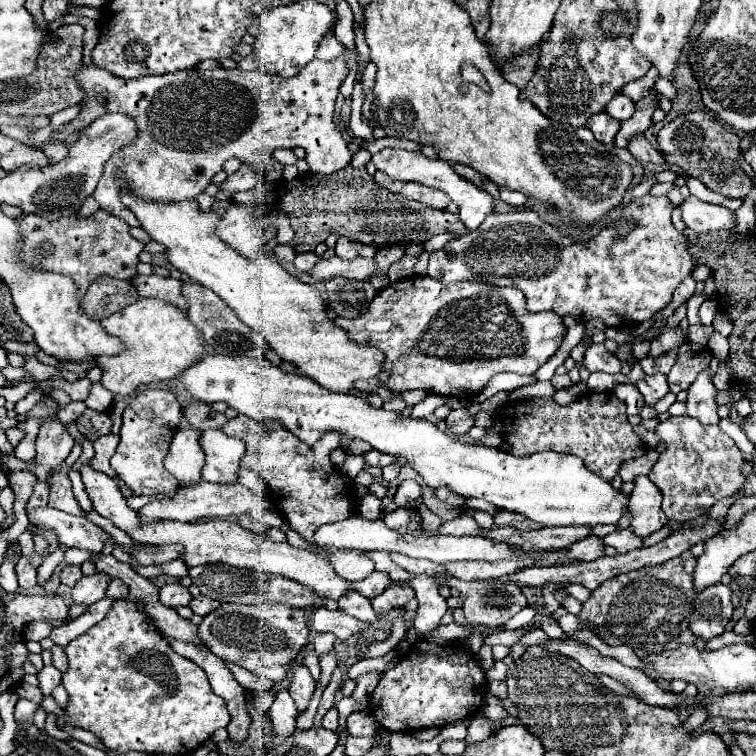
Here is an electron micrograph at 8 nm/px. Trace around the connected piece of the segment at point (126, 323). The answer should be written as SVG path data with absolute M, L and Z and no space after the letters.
M138 299L134 305L128 305L122 311L110 315L108 319L102 319L102 327L106 333L120 339L124 345L124 351L118 355L94 357L96 367L102 369L102 381L100 383L118 395L132 395L140 385L172 379L172 377L184 373L188 367L192 367L194 361L198 361L200 355L204 353L200 329L186 315L182 315L180 309L174 309L174 305L158 301L158 299Z

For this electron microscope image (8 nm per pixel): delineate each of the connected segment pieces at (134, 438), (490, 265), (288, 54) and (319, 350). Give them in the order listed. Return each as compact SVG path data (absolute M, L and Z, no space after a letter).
M148 389L138 393L132 403L124 409L124 421L120 429L120 445L110 461L112 469L120 477L120 481L132 491L140 495L156 495L156 493L174 493L178 489L178 481L166 473L162 461L168 453L168 445L178 429L182 419L180 403L170 391Z
M646 193L644 197L632 201L632 203L624 209L624 217L630 215L630 217L636 219L636 223L638 223L636 229L632 229L626 237L620 237L620 235L616 233L616 223L612 223L612 225L600 229L600 233L596 233L594 237L590 237L586 243L574 243L572 237L568 237L568 235L564 235L564 233L558 233L556 227L552 227L552 225L548 225L546 221L542 221L534 211L520 211L520 213L514 211L514 213L502 213L502 215L490 213L490 215L486 217L486 221L484 221L476 231L468 231L466 237L450 239L440 251L434 251L434 253L430 255L430 261L428 261L428 277L434 277L434 279L444 281L444 283L454 283L454 281L480 281L480 283L490 283L490 285L496 285L496 287L516 287L516 289L520 289L520 291L524 293L524 297L526 297L526 301L528 301L528 309L530 309L532 313L538 313L538 311L554 311L554 313L560 315L560 317L572 315L572 317L584 319L584 321L588 321L588 319L602 319L608 327L624 327L624 325L632 325L632 323L642 323L642 321L652 319L654 313L666 309L666 305L672 301L674 289L682 283L682 279L686 279L686 275L692 275L692 271L694 271L694 263L692 263L692 257L690 257L690 253L688 253L688 245L686 245L686 241L684 241L684 235L682 235L678 229L674 229L674 225L672 225L672 221L670 221L672 209L674 209L674 205L670 203L668 197L654 197L654 195Z
M296 1L286 7L270 9L260 17L260 31L262 35L254 41L252 55L258 57L258 71L264 75L278 75L278 77L294 77L300 73L312 59L318 49L320 37L334 29L334 17L330 9L318 1Z
M124 191L122 201L134 211L142 229L166 247L168 259L178 271L186 273L194 283L212 289L246 325L262 333L282 361L296 365L302 375L334 393L348 393L354 389L354 381L372 379L380 373L384 361L382 351L354 345L344 329L334 327L326 317L324 301L314 285L300 283L272 257L260 253L256 261L246 261L246 257L222 245L214 233L220 221L216 213L200 213L192 199L180 203L148 203Z

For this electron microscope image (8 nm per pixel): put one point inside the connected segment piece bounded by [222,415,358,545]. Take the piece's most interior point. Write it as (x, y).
(309, 494)

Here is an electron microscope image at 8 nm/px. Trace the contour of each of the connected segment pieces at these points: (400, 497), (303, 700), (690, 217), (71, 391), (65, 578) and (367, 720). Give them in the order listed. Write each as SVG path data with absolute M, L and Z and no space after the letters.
M405 480L400 483L396 495L394 495L394 501L400 505L400 507L420 507L422 503L422 493L420 493L420 483L414 480Z
M296 665L292 671L292 685L290 685L290 695L296 701L298 713L304 713L308 709L308 703L312 699L312 693L316 689L316 681L312 679L310 671L306 665Z
M692 195L680 205L680 209L682 209L682 219L686 227L690 227L696 233L708 233L716 229L730 231L736 227L734 211L726 207L704 203Z
M58 377L58 379L54 379L54 385L56 385L56 389L64 389L72 397L72 401L84 401L88 397L88 393L90 393L90 387L92 387L88 377L78 379L74 383L66 381L64 377Z
M66 565L60 573L60 581L68 587L74 587L74 583L82 577L82 571L80 571L80 565Z
M352 713L346 721L346 729L350 735L356 735L356 737L374 737L378 733L378 721L374 721L372 715L368 713Z

